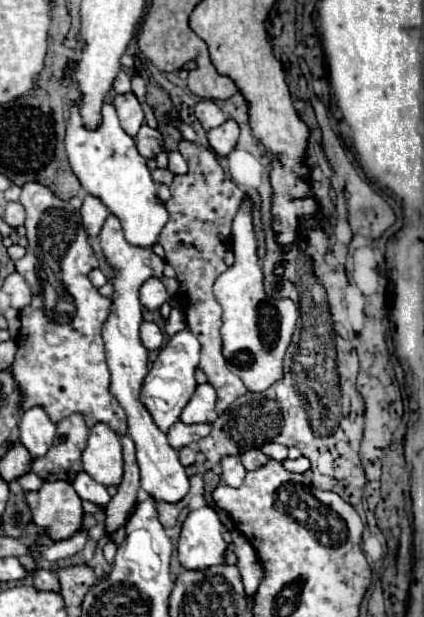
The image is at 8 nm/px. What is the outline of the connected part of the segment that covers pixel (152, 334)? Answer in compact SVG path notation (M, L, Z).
M155 322L141 324L141 342L147 350L157 350L163 344L163 334Z

